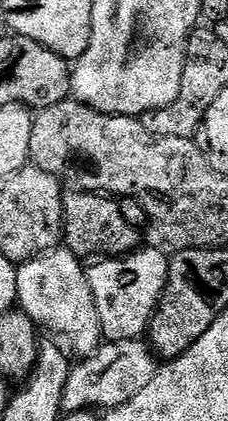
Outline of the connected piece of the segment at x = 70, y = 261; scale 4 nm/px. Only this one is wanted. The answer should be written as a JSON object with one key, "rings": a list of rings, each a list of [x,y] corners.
{"rings":[[[50,249],[33,259],[22,262],[16,268],[17,302],[22,312],[28,313],[36,326],[52,329],[71,344],[72,354],[86,355],[95,352],[104,340],[101,319],[97,315],[97,303],[93,299],[91,284],[84,262],[70,249]]]}

